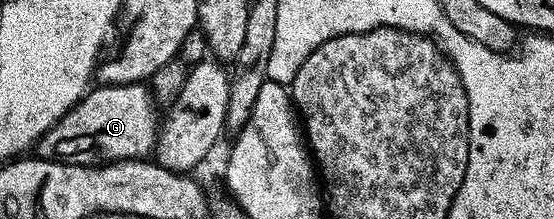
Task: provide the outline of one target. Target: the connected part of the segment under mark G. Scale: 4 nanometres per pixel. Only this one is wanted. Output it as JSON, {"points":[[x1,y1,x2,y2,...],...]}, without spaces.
{"points":[[95,85,36,144,37,157,73,166,106,166,129,158,142,160,155,153,160,110,145,85]]}

